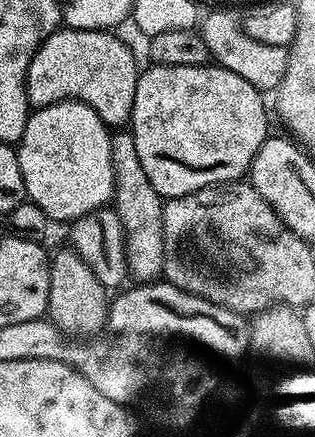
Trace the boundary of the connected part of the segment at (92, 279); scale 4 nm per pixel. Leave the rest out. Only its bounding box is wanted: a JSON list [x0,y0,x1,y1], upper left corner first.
[46,246,109,334]

